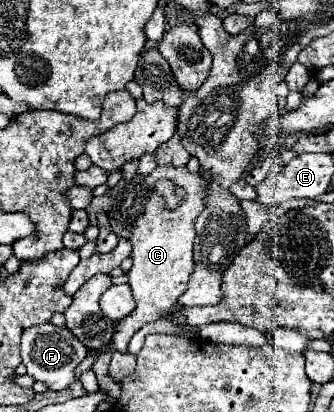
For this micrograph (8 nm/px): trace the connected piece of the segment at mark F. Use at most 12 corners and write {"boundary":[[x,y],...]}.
{"boundary":[[52,323],[24,331],[22,363],[62,391],[88,349]]}

